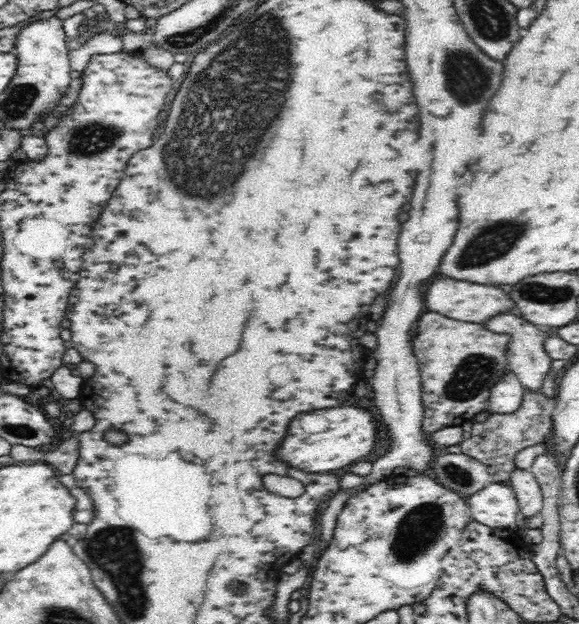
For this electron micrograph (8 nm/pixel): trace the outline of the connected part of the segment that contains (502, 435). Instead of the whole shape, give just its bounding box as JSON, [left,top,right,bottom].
[461,388,555,484]

